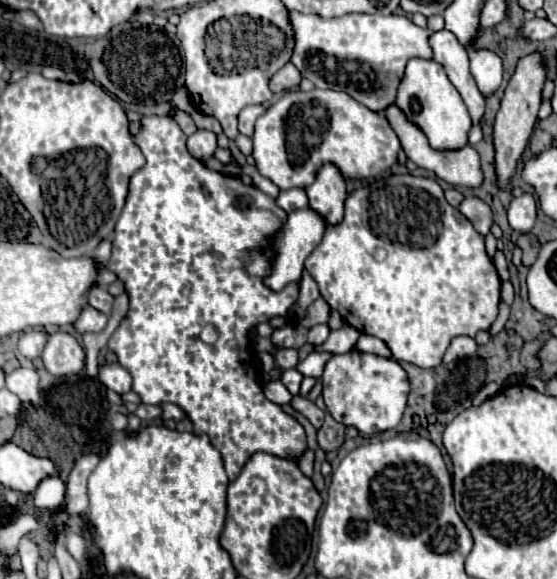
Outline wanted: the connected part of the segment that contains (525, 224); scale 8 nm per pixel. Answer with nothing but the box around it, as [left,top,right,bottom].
[509,193,537,233]

